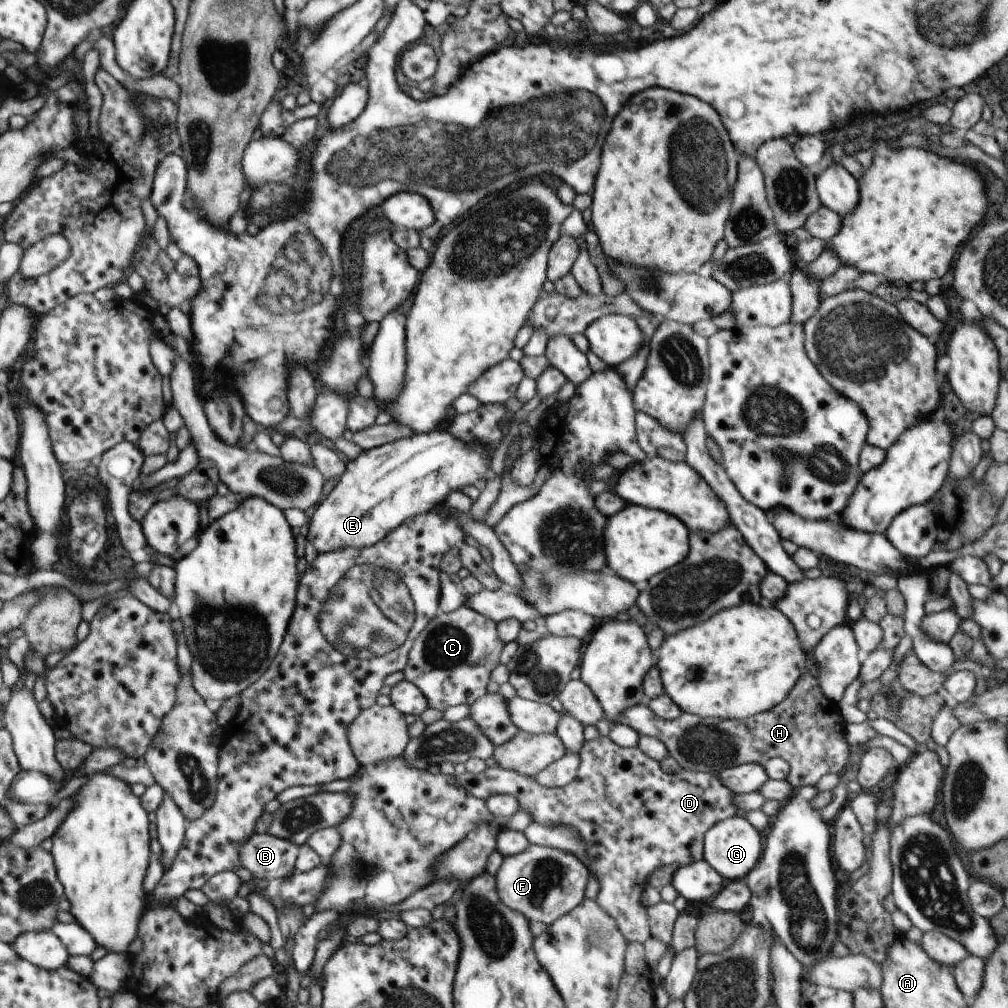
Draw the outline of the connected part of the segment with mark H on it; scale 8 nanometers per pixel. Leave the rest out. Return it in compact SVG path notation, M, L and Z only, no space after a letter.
M811 672L804 674L792 688L792 692L772 710L755 714L747 719L714 719L681 712L674 720L658 718L645 703L627 708L627 711L617 721L633 728L640 735L648 735L662 741L668 749L669 755L679 762L686 770L696 772L722 772L727 768L746 763L761 764L763 767L770 758L779 756L788 762L791 768L789 782L793 788L815 786L826 774L842 774L848 766L848 758L852 756L846 736L846 722L840 714L839 703L831 701L821 690L818 679Z

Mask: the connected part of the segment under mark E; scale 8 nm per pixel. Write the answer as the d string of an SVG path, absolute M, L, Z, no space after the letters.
M444 427L364 451L348 462L344 474L309 518L307 541L317 554L374 546L408 518L434 511L450 492L470 485L482 488L490 462L488 450L480 442L464 444Z

